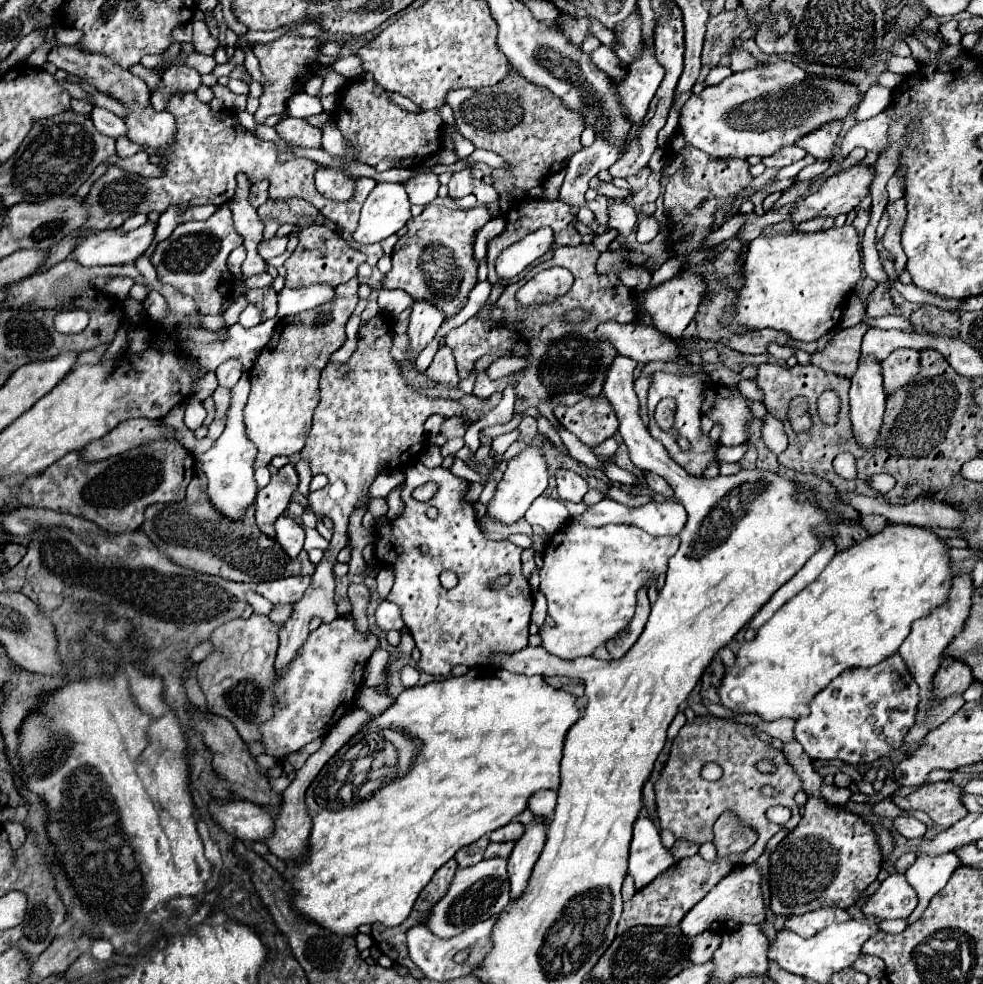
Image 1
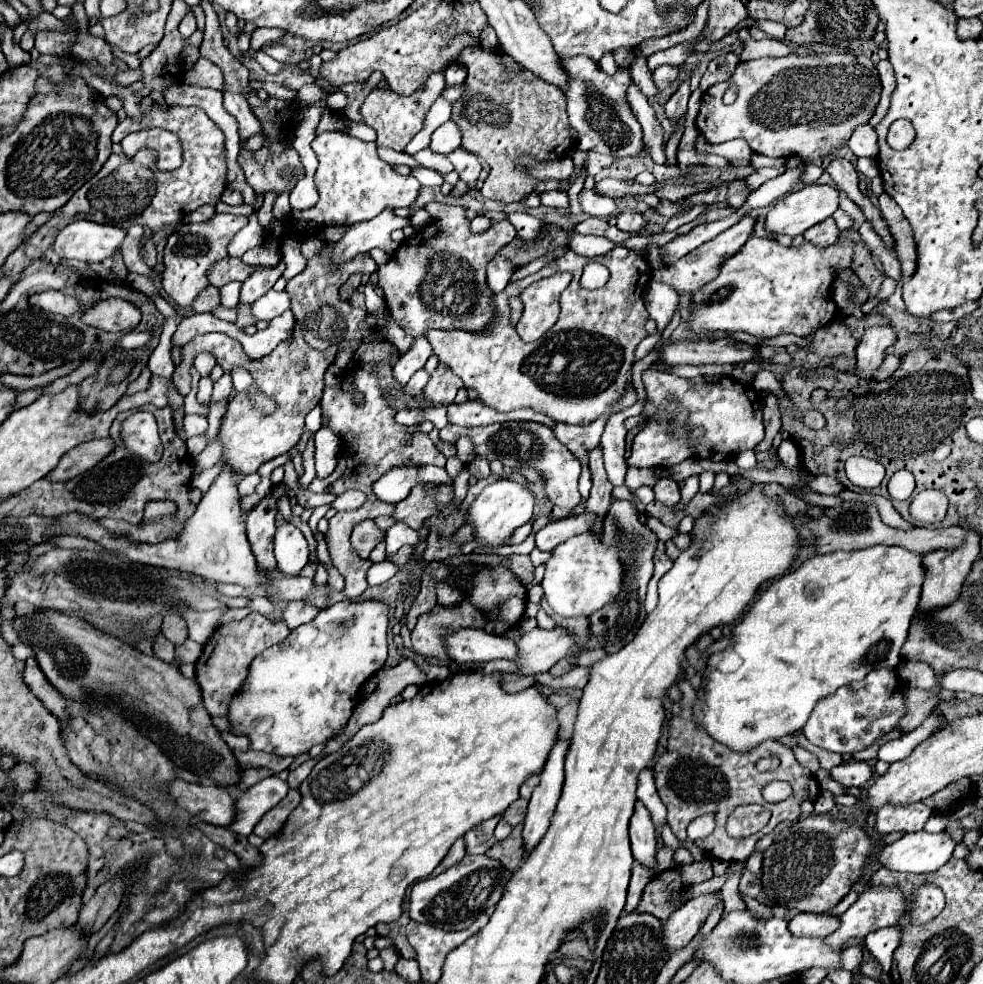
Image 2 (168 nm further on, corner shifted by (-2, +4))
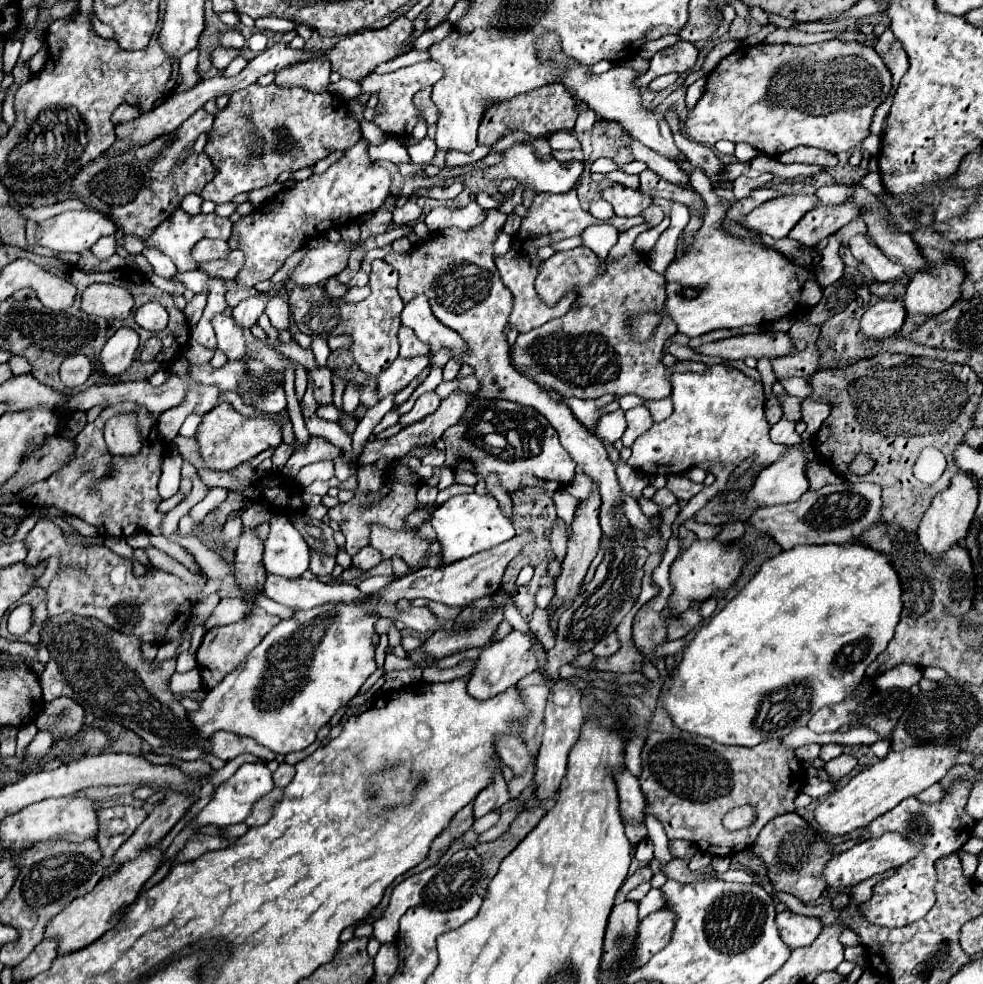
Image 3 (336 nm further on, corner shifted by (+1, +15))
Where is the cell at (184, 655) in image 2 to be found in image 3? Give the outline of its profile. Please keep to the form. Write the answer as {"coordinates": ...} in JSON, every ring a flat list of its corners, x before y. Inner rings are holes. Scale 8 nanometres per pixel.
{"coordinates":[[181,640,161,644,161,646,159,646,159,652,157,652,157,658,155,658,155,664,159,664,159,662,163,662,163,660,173,658,173,656,175,656,175,650,177,650,177,646,179,646,179,644,181,644]]}

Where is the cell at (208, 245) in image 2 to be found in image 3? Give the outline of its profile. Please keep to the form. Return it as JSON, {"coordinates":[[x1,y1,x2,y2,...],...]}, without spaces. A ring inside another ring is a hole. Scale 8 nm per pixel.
{"coordinates":[[177,208,167,220,163,220,149,238,145,238,145,246,147,248,157,248,161,250,165,256,169,256,173,260,173,264,177,266,179,272,185,270,195,270,195,260,191,258,191,248,193,244,197,244,201,238,221,238,221,240,229,240,231,236,231,222,229,218,221,218,217,214,187,214,181,208]]}

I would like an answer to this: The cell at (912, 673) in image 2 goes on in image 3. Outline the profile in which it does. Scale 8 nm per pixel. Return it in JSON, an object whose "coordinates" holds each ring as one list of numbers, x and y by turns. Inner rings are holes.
{"coordinates":[[903,664,903,666,895,666,889,672,875,678,875,688,879,688,879,690,887,690,887,688,893,688,893,686,911,688,911,686,919,684,921,678,923,678,921,668,917,668,913,664]]}

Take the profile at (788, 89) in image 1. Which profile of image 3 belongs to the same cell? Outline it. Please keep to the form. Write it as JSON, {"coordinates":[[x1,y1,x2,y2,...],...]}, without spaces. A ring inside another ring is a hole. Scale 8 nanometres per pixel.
{"coordinates":[[829,40,811,46,793,44,755,44,739,46,709,72,705,94,687,112,685,132,693,142,713,146,717,140,745,142,765,156,781,156,797,146,815,146,839,154,861,146,871,134,871,118,881,102,887,100,893,88,893,78,873,46,847,40]]}

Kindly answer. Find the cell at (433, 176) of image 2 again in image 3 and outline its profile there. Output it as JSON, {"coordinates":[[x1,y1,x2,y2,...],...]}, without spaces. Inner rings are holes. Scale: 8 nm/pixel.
{"coordinates":[[387,138,383,144,375,146,375,144,369,144,369,154,373,156,375,162,379,160,389,160,393,164,401,164,401,162,411,162,405,146,395,140,395,138]]}

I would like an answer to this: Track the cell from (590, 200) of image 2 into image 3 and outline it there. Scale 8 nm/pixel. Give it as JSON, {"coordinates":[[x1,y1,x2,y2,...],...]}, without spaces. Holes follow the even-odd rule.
{"coordinates":[[517,142,503,152,499,164,483,170,483,178,489,180,489,182,501,182,501,180,507,180,507,178,515,178,521,186,531,188,535,194,543,194,543,192,563,194,563,192,569,192,573,188,573,184,581,176,581,168,583,168,583,162,579,162,579,160,571,160,567,166,553,160,553,158,551,160,539,160,539,156,533,152,531,144,525,144,525,142,519,144]]}

